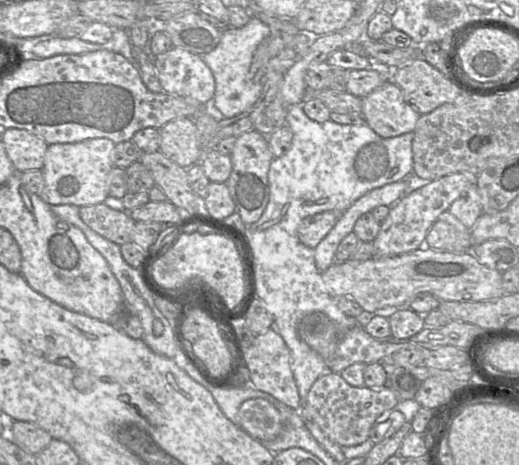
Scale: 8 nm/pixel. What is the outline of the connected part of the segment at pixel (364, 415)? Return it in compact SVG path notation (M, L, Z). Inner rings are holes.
M327 372L319 377L309 390L305 406L300 409L306 420L318 425L325 436L340 447L362 444L369 439L370 430L385 413L395 409L399 400L386 385L382 388L353 387L340 373Z

